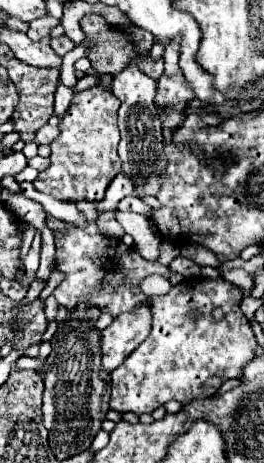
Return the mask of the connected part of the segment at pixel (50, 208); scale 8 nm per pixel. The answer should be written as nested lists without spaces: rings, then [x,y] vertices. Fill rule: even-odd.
[[[22,182],[20,188],[22,188],[22,194],[24,194],[26,198],[32,198],[32,200],[40,202],[50,216],[54,216],[54,218],[58,218],[58,220],[62,220],[62,222],[68,222],[68,224],[72,224],[72,226],[86,226],[86,224],[88,224],[86,218],[76,210],[76,204],[74,204],[74,202],[62,202],[62,200],[58,200],[58,198],[50,198],[48,194],[38,192],[38,190],[32,186],[32,182]]]

